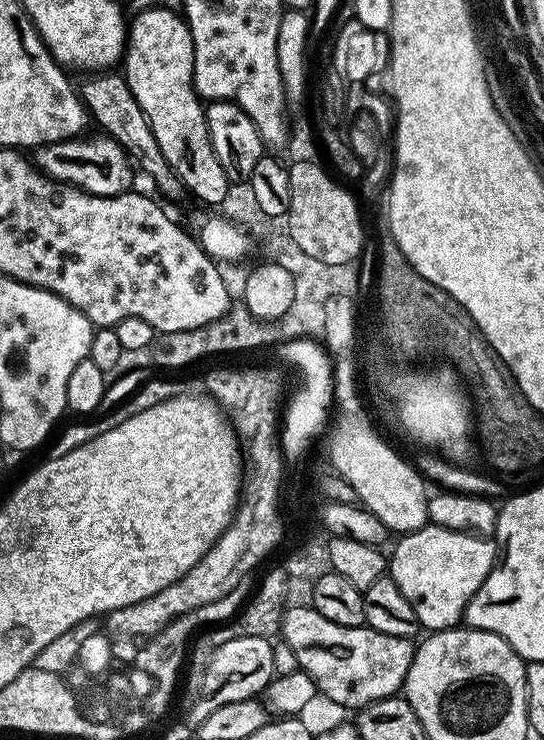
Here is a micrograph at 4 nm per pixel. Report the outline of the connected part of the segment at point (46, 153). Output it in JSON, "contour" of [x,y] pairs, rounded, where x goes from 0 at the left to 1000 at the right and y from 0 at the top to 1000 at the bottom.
{"contour":[[[116,189],[112,195],[83,195],[64,201],[63,222],[83,238],[114,249],[164,259],[167,265],[222,265],[244,253],[237,207],[211,189]]]}

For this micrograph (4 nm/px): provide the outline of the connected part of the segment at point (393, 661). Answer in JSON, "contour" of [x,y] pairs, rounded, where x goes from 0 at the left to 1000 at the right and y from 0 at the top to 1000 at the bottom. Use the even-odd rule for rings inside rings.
{"contour":[[[531,820],[518,834],[518,862],[540,878],[551,903],[581,924],[581,934],[638,959],[660,959],[676,951],[730,939],[757,899],[761,870],[739,859],[702,857],[675,846],[638,849],[592,835],[585,824]]]}

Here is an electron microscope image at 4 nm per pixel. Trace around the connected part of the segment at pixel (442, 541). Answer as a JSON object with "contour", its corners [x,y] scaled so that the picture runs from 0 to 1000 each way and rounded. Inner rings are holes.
{"contour":[[[796,707],[737,723],[730,730],[735,731],[721,751],[717,746],[717,777],[732,797],[739,797],[739,808],[761,819],[774,850],[798,855],[840,847],[853,820],[879,792],[893,786],[901,770],[912,766],[914,736],[888,723],[836,719]]]}

